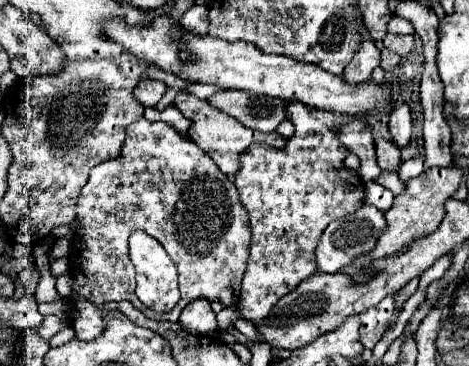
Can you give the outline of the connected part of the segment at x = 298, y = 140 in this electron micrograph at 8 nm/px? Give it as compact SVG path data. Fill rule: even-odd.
M289 103L287 105L287 117L295 125L295 135L287 141L287 149L267 149L263 145L255 145L255 149L249 149L243 155L243 165L239 173L235 175L235 187L241 195L241 203L249 211L251 221L251 249L249 249L249 261L243 277L241 287L241 299L239 299L239 311L241 317L251 321L255 327L263 325L273 305L291 293L303 279L307 279L311 273L315 273L315 245L323 233L323 229L335 221L341 219L359 205L363 205L363 181L355 171L349 171L343 165L343 159L347 155L347 149L335 141L335 133L331 133L331 125L339 121L339 117L349 117L343 113L329 113L319 111L311 107L303 107L301 103Z

